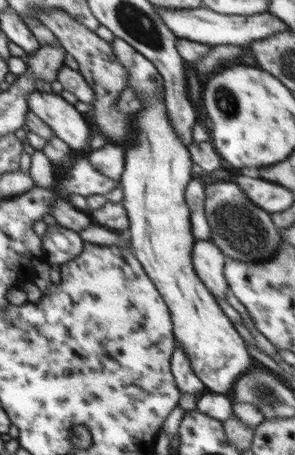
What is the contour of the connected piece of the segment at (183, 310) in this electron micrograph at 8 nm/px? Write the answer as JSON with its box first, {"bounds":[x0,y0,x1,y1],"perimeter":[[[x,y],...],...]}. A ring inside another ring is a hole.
{"bounds":[111,38,253,395],"perimeter":[[[115,38],[111,46],[117,62],[127,70],[127,87],[135,89],[144,100],[144,107],[135,114],[134,142],[124,146],[125,164],[119,183],[124,192],[121,202],[130,220],[125,235],[132,253],[168,306],[176,344],[184,350],[207,391],[224,395],[233,388],[238,376],[253,366],[253,358],[216,297],[195,273],[192,250],[196,239],[186,203],[186,188],[193,179],[192,158],[171,127],[163,99],[164,79],[157,68],[121,38]]]}

